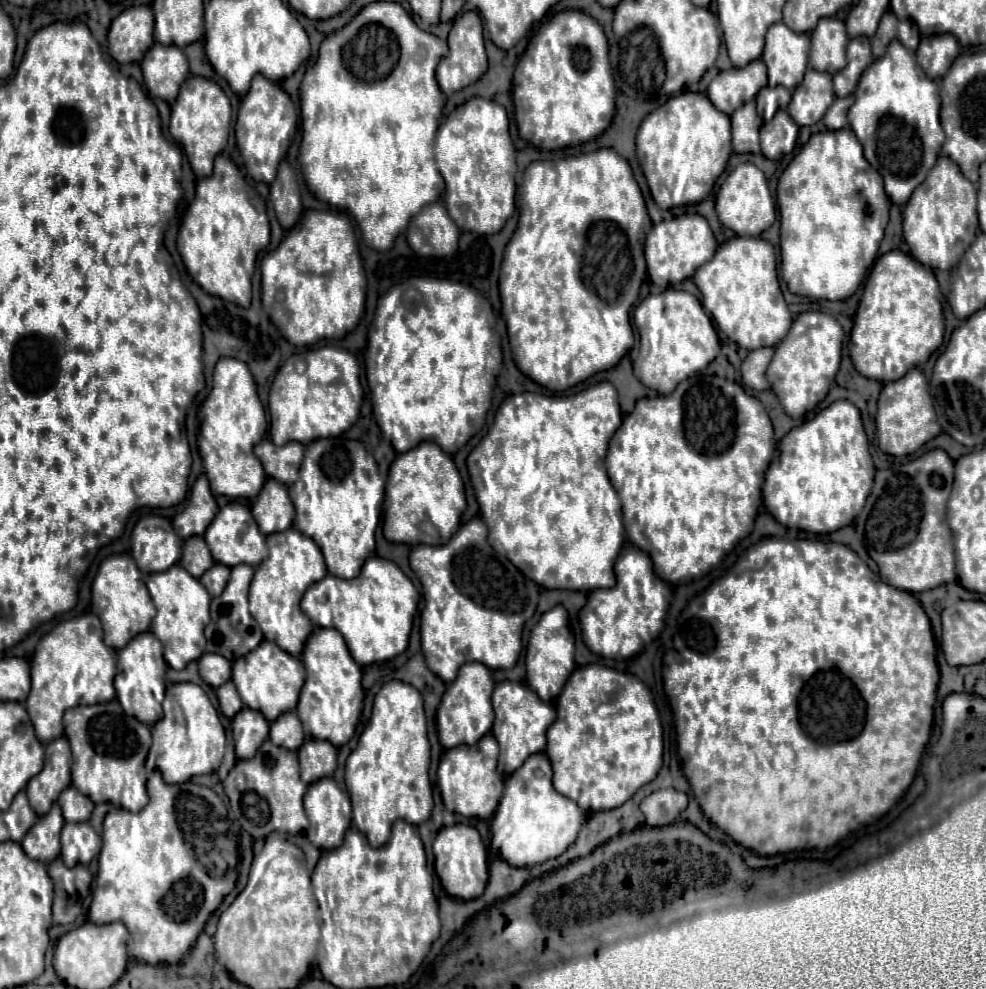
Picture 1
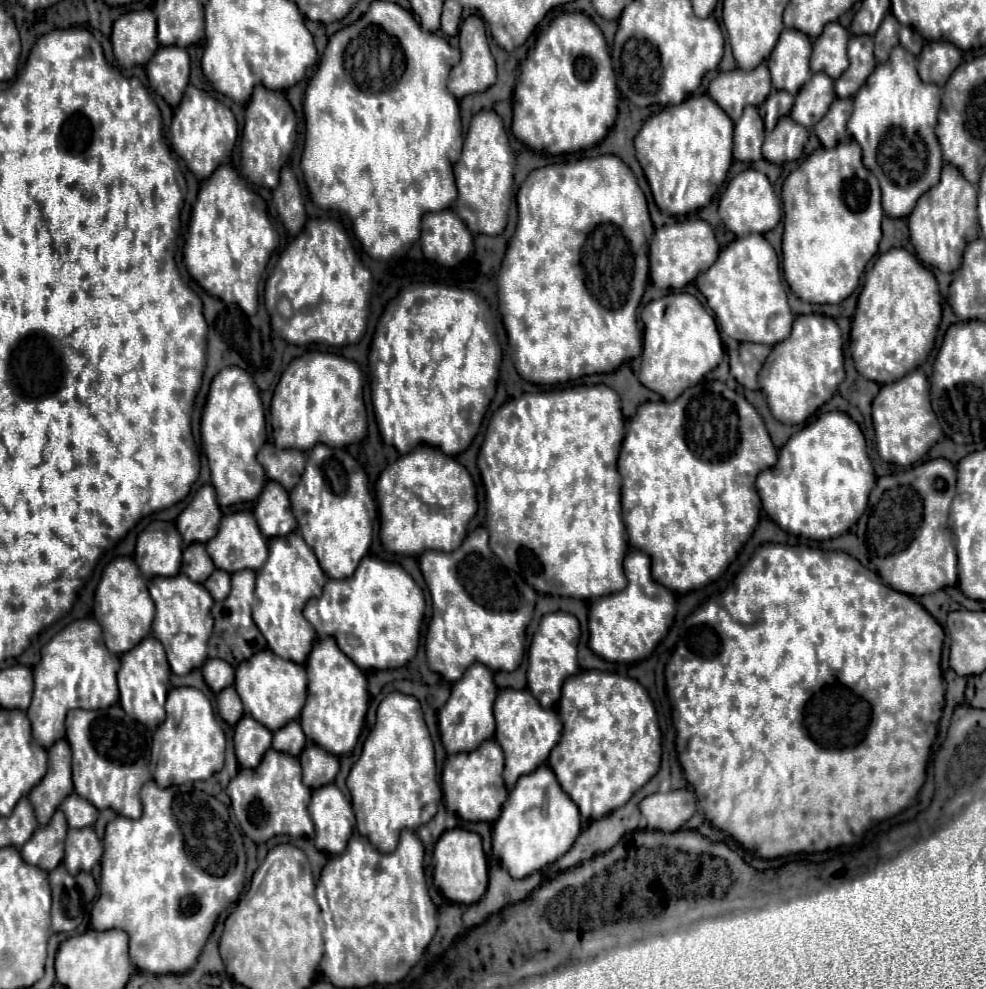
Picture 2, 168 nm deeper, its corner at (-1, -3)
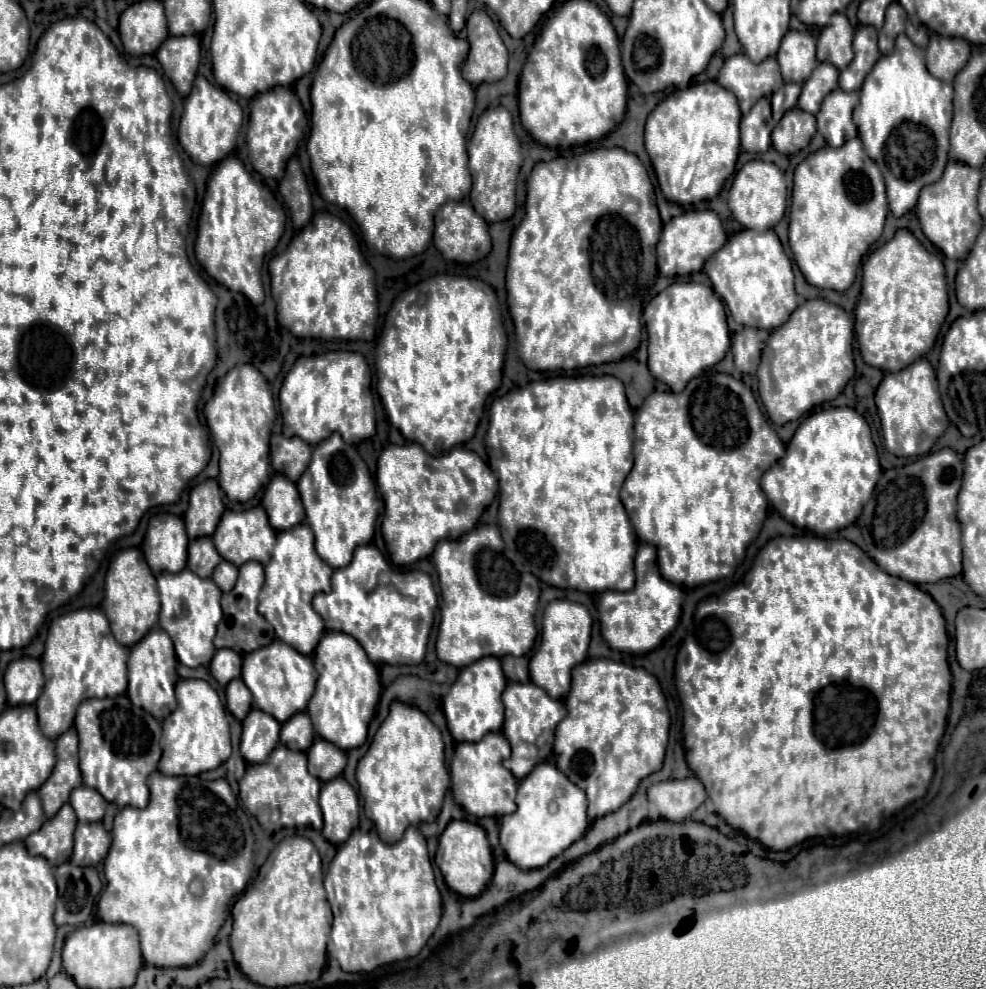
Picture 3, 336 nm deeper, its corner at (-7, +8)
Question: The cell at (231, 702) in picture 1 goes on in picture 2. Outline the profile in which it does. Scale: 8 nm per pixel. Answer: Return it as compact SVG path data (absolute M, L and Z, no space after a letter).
M227 687L217 697L217 711L223 721L235 725L243 717L243 703L235 691L235 687Z

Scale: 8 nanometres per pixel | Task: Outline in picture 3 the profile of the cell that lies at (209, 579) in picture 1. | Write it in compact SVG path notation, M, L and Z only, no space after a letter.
M223 560L215 572L213 572L213 582L223 590L223 592L229 592L233 588L233 584L237 582L237 566L235 564L229 564L227 560Z

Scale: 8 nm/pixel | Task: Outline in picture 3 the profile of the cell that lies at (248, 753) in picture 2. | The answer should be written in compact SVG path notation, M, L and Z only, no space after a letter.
M253 708L249 716L243 720L243 736L241 736L241 756L249 764L261 764L269 758L275 744L279 742L281 724L273 720L273 716Z

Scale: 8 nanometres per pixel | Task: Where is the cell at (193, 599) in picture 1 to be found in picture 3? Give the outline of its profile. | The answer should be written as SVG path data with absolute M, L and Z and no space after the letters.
M183 568L175 574L161 572L157 576L157 586L161 596L159 624L171 636L179 662L189 668L209 666L209 660L215 652L215 628L221 620L221 590L217 584L213 584L211 578L199 578L189 568Z

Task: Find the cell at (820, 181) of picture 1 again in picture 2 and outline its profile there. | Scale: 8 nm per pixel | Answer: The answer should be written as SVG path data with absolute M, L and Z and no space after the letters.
M855 141L841 143L833 149L819 147L813 151L787 179L787 203L783 183L783 273L791 291L807 303L841 303L859 285L869 259L877 253L881 239L881 189L859 159L859 145Z

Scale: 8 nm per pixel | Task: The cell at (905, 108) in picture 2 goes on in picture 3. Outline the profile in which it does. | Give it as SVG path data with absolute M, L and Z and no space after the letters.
M905 34L897 36L895 50L877 60L873 72L869 72L865 84L861 86L861 102L853 110L853 122L859 130L859 138L863 140L867 156L873 158L879 170L883 172L887 184L889 208L897 218L907 214L917 204L919 190L925 184L937 182L945 170L949 152L949 124L953 114L951 100L953 100L953 86L927 72L923 48L915 46Z

